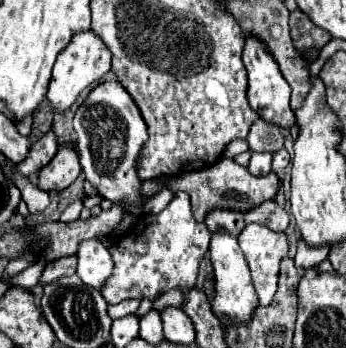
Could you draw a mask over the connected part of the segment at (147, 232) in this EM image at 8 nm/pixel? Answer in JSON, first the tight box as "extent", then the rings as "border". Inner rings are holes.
{"extent":[98,191,210,305],"border":[[[178,191],[164,211],[156,215],[144,213],[126,235],[118,235],[118,239],[102,237],[98,241],[108,247],[114,259],[114,271],[100,289],[106,303],[114,305],[126,299],[154,301],[170,289],[192,289],[200,261],[210,245],[210,231],[206,229],[206,223],[198,223],[192,217],[190,197]]]}

